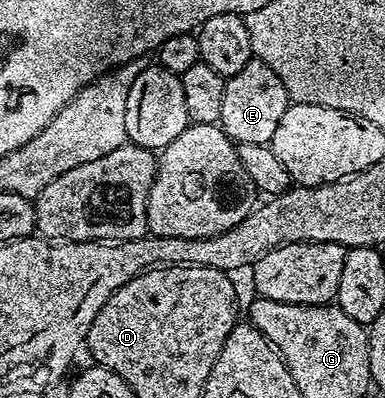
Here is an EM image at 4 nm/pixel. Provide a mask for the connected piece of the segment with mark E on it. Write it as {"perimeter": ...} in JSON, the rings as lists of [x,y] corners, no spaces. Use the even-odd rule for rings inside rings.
{"perimeter":[[[251,58],[239,74],[228,77],[223,90],[223,110],[220,127],[224,128],[229,139],[241,143],[259,143],[268,145],[275,134],[279,118],[290,106],[290,98],[279,74],[262,60]]]}

